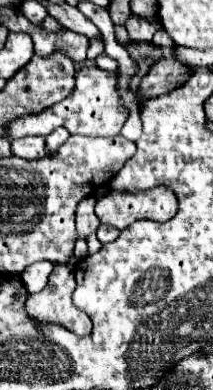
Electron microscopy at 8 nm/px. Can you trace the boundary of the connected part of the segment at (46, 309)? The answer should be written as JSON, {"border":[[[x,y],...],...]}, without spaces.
{"border":[[[55,265],[47,287],[35,295],[29,295],[27,313],[35,317],[37,323],[51,321],[69,327],[69,331],[73,331],[75,335],[87,335],[91,333],[91,319],[73,305],[73,291],[73,271],[65,265]]]}

